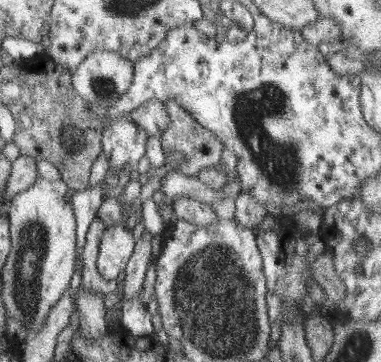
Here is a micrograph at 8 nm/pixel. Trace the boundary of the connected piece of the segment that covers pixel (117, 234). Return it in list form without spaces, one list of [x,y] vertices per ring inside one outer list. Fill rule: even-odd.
[[[115,224],[107,227],[102,235],[97,258],[97,269],[103,279],[116,280],[126,268],[136,241],[131,232],[131,224]]]

